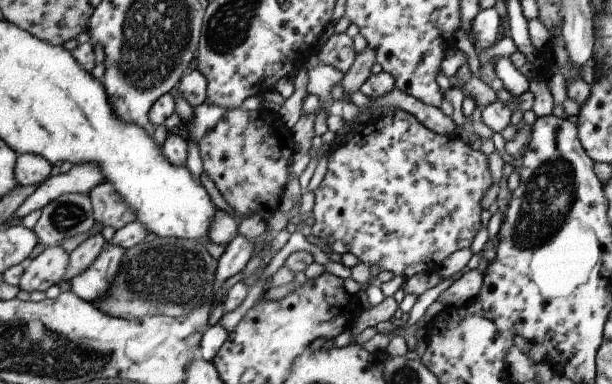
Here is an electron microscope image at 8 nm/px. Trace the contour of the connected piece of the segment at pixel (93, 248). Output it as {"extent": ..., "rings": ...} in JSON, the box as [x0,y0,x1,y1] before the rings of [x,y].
{"extent":[59,232,105,289],"rings":[[[98,232],[90,235],[68,254],[68,265],[61,284],[59,284],[62,289],[68,289],[68,280],[77,273],[83,272],[95,260],[95,257],[102,251],[104,246],[105,241],[101,237],[101,233]]]}

